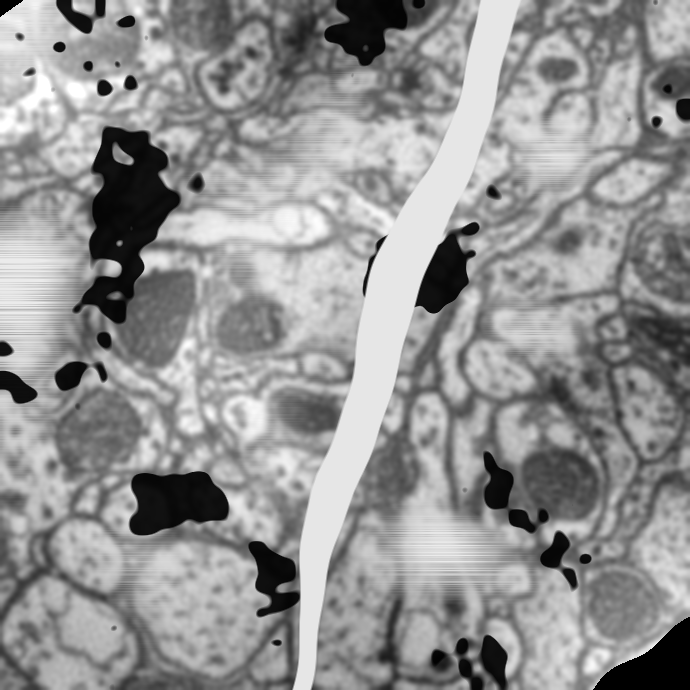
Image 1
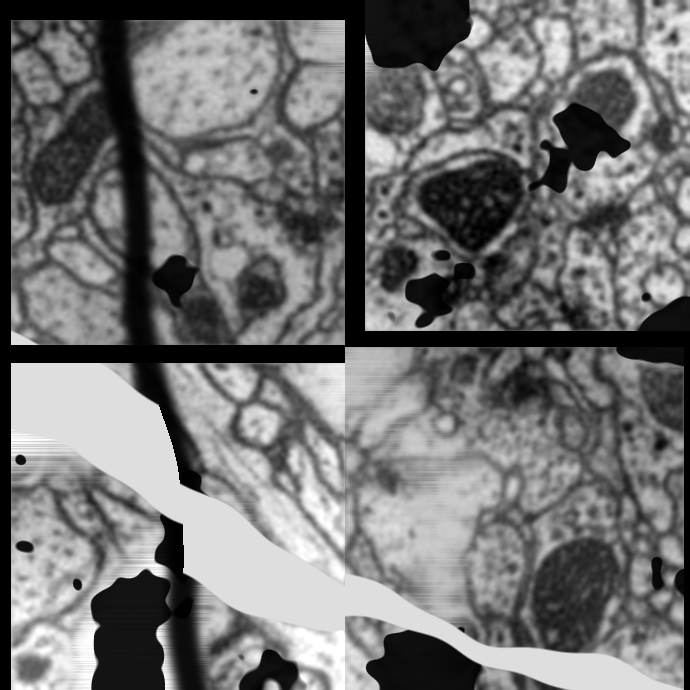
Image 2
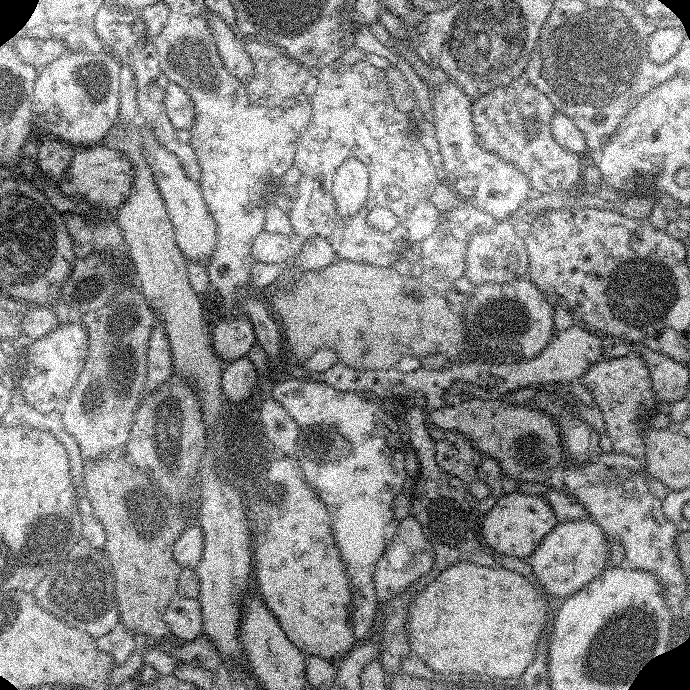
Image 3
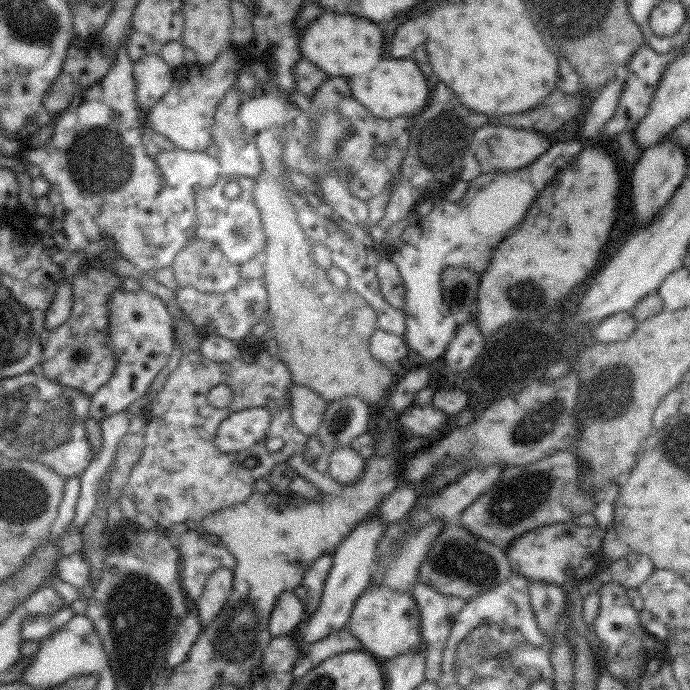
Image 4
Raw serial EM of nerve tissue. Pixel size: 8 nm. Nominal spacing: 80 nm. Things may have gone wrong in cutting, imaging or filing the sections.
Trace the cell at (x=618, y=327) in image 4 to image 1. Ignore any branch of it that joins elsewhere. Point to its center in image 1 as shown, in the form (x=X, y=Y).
(x=515, y=579)

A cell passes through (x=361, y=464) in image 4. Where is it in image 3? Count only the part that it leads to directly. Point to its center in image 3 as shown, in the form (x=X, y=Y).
(x=271, y=248)

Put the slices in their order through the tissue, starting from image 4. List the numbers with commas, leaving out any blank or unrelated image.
4, 3, 2, 1

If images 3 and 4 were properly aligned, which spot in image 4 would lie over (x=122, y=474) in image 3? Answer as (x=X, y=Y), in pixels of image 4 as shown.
(x=604, y=426)

